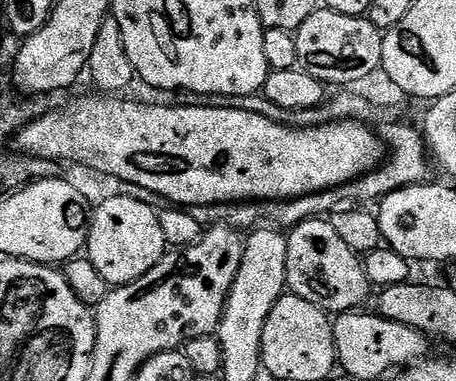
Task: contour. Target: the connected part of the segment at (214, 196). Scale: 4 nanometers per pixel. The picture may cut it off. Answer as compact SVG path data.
M123 96L96 97L67 102L52 114L31 122L17 135L18 153L30 154L33 158L54 158L60 164L76 162L99 174L112 174L179 208L255 202L289 203L308 194L348 186L350 182L378 169L385 161L384 142L374 129L370 130L359 122L283 126L254 111L176 104L151 106L150 101L133 103Z

